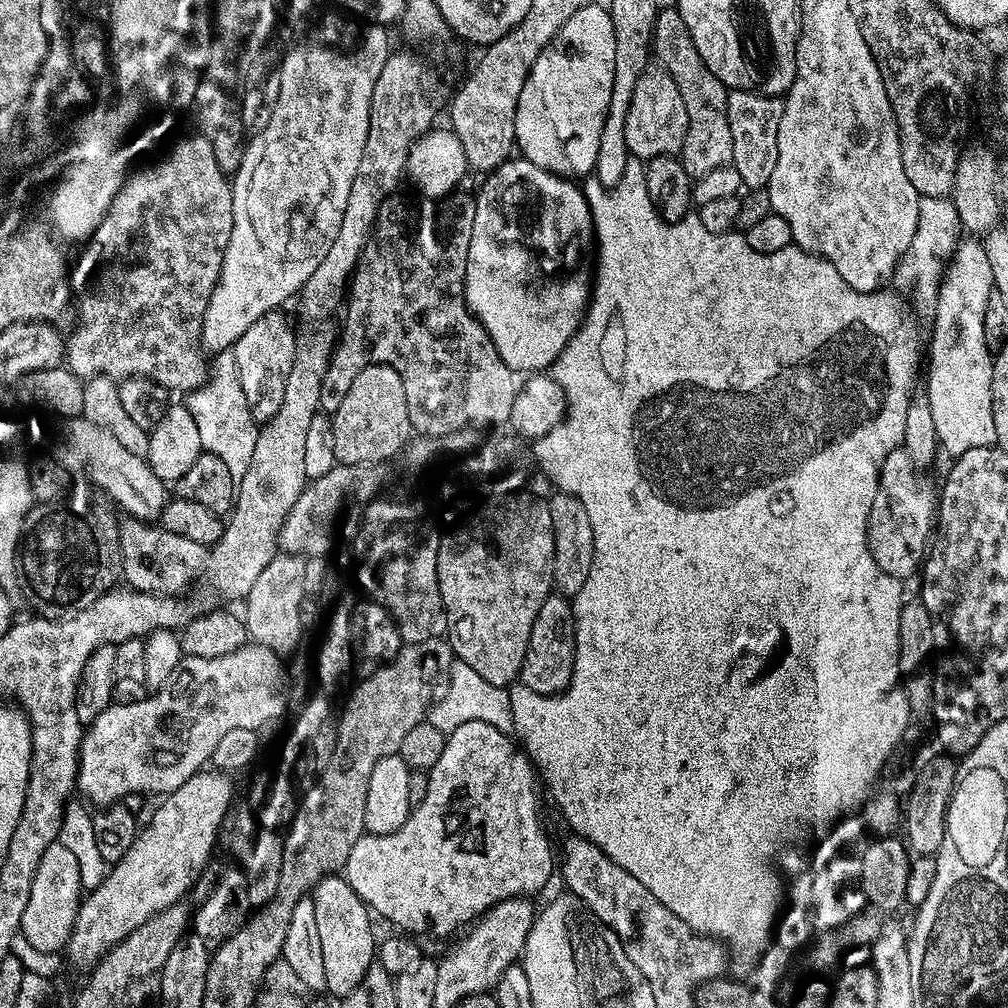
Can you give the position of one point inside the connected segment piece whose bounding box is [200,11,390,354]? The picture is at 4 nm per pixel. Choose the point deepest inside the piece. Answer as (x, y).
(290, 190)

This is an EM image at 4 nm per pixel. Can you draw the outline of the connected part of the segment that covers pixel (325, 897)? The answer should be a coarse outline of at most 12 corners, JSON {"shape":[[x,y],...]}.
{"shape":[[340,874],[310,899],[324,987],[342,998],[376,960],[368,905]]}

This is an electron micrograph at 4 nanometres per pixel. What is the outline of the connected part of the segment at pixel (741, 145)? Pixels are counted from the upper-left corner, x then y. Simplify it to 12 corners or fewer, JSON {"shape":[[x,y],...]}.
{"shape":[[729,91],[731,164],[767,189],[784,101]]}

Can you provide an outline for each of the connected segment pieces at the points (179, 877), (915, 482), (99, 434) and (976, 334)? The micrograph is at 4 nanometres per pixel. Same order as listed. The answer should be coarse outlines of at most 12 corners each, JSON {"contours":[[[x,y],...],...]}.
{"contours":[[[201,770],[161,799],[66,945],[91,969],[191,893],[234,804]],[[903,447],[880,467],[868,549],[886,574],[917,575],[938,492]],[[83,418],[51,455],[121,513],[161,519],[170,492],[145,457]],[[957,244],[934,301],[924,395],[949,457],[996,444],[994,290]]]}

